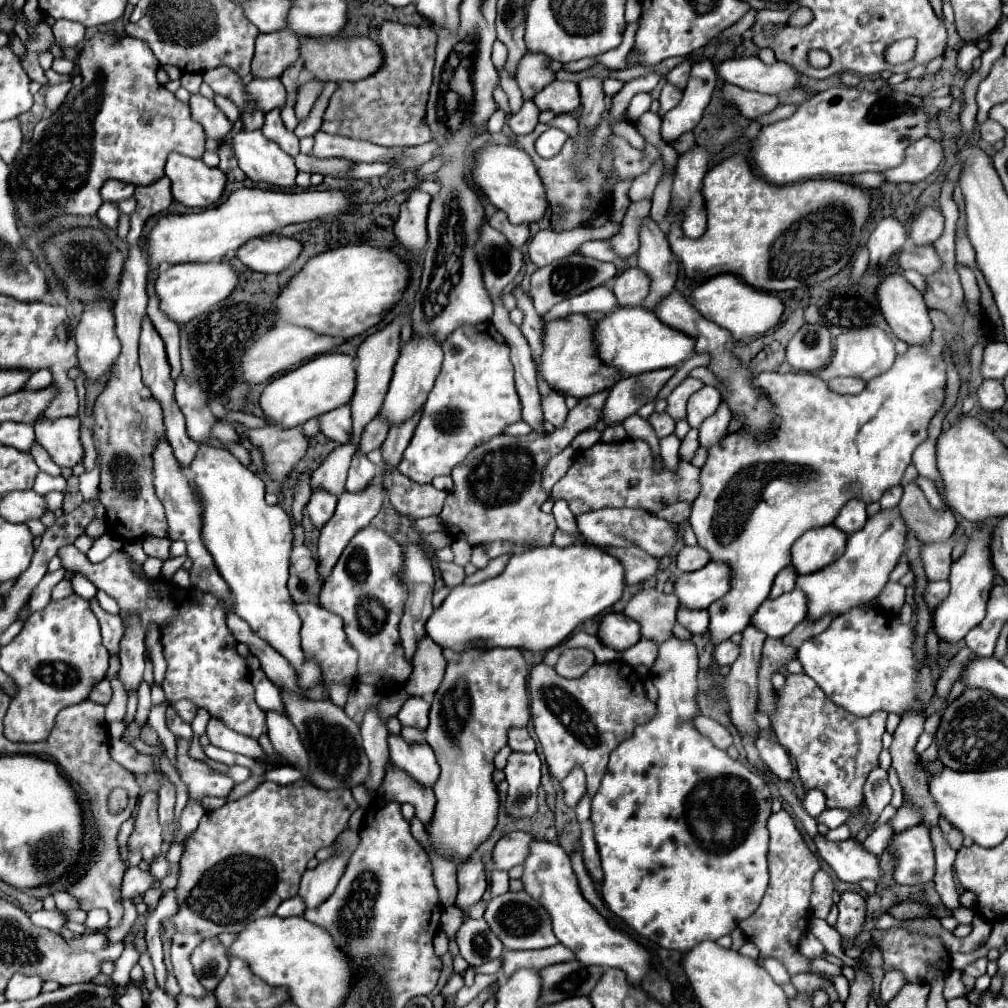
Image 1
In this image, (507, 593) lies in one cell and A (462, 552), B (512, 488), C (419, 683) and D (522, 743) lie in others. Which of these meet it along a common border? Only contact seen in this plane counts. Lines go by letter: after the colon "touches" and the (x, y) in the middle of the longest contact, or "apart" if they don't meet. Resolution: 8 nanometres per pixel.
A: apart
B: touches (544, 545)
C: touches (433, 640)
D: apart

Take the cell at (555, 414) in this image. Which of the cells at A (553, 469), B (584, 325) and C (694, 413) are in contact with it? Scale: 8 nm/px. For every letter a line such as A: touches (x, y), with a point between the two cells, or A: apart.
A: apart
B: touches (558, 391)
C: apart

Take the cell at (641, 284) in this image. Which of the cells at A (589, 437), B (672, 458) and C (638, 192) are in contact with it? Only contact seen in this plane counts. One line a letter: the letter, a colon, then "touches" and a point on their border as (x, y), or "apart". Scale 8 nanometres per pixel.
A: apart
B: apart
C: apart

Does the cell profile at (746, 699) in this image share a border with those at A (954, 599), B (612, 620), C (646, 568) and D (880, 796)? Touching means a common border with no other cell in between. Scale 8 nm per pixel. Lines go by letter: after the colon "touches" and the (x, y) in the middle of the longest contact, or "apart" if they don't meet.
A: apart
B: apart
C: apart
D: apart

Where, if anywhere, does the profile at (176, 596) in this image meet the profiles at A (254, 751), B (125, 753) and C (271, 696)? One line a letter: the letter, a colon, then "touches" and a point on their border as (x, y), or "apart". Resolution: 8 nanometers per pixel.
A: touches (234, 729)
B: apart
C: touches (254, 693)

